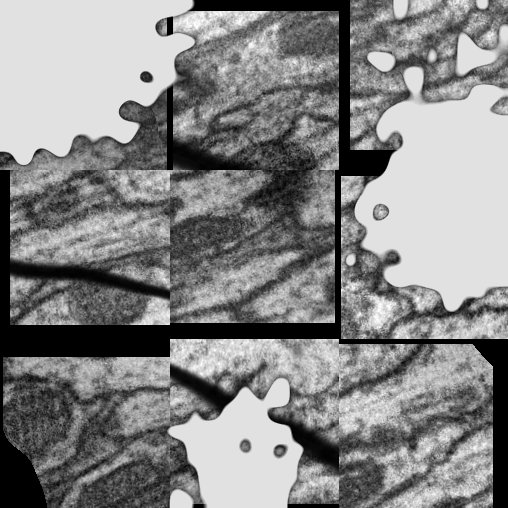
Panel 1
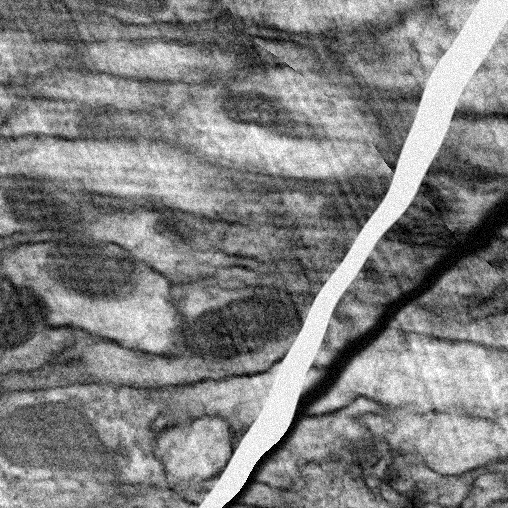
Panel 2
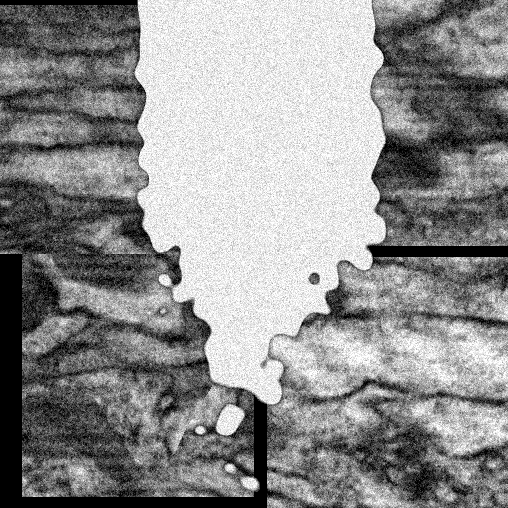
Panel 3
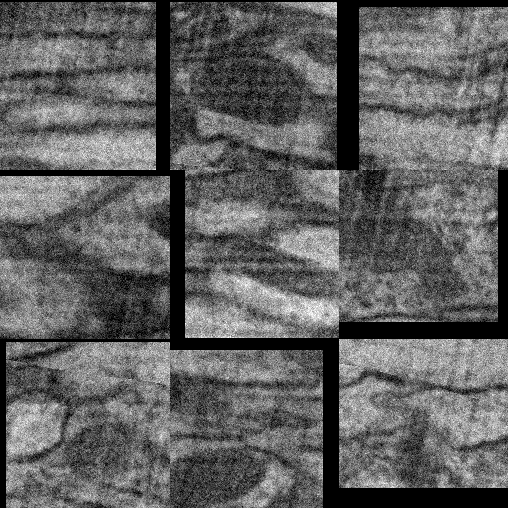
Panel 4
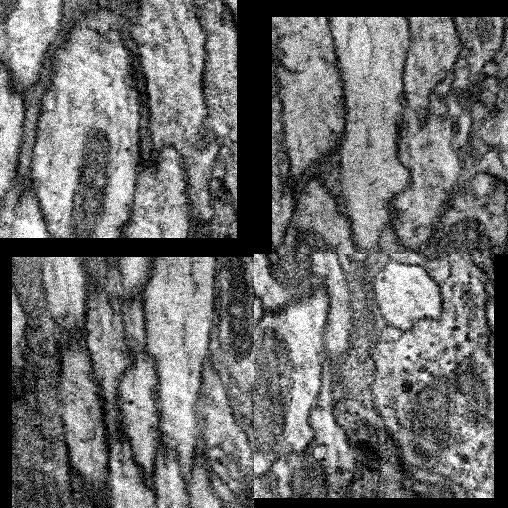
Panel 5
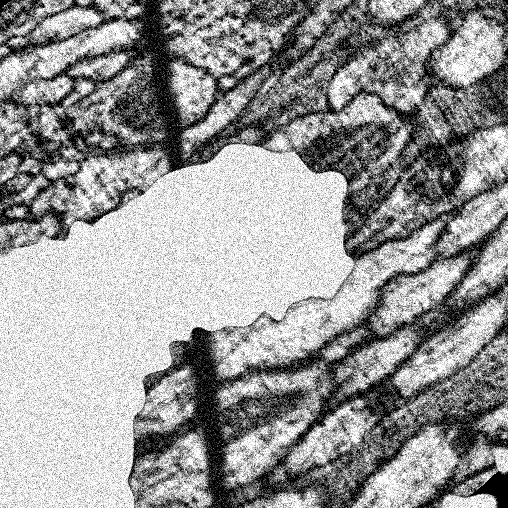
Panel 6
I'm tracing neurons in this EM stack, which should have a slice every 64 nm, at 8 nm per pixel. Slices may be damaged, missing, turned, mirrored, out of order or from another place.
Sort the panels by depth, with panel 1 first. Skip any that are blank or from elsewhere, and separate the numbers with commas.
1, 2, 3, 4, 5, 6

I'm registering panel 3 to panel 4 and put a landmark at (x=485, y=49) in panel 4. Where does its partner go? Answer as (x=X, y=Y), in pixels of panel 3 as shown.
(x=501, y=192)

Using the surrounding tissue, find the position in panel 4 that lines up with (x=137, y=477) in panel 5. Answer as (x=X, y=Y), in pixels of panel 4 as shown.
(x=20, y=102)

